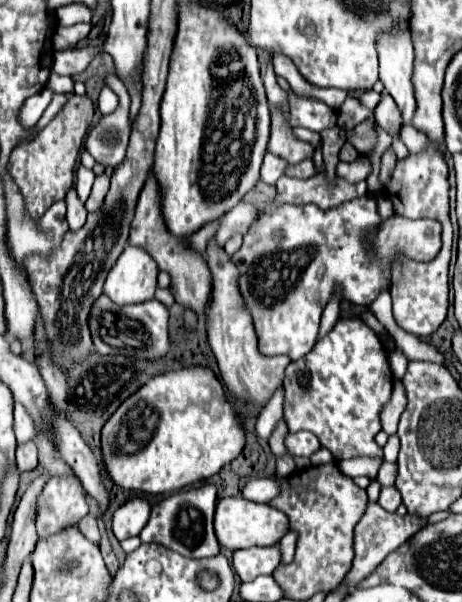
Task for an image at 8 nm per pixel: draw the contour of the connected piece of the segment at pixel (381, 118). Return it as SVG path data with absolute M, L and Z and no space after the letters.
M387 92L381 94L381 102L375 108L375 122L379 128L383 128L385 132L389 132L393 138L399 136L403 118L399 114L399 108L395 104L395 100L391 100L391 96Z

